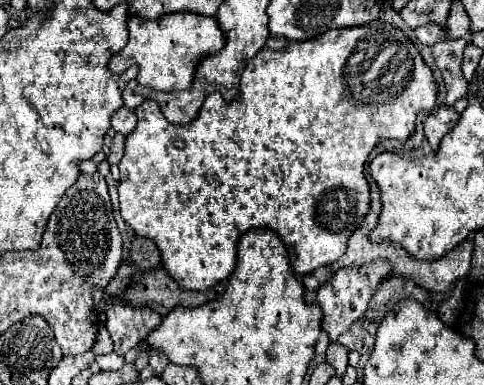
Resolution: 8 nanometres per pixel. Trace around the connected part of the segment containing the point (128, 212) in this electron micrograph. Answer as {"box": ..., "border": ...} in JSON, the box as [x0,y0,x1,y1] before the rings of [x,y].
{"box":[119,20,437,290],"border":[[[381,20],[371,22],[371,26],[357,26],[357,28],[343,28],[343,30],[329,30],[317,38],[305,42],[291,42],[281,50],[263,48],[255,58],[247,62],[247,68],[241,74],[241,90],[233,102],[225,102],[219,92],[207,96],[205,104],[201,106],[199,116],[185,124],[175,126],[163,118],[161,108],[155,100],[145,100],[137,110],[137,128],[127,134],[125,142],[125,156],[119,162],[121,180],[119,180],[119,210],[125,224],[131,228],[133,236],[151,240],[163,260],[163,268],[183,290],[207,290],[221,280],[225,280],[237,262],[237,242],[239,236],[253,228],[269,228],[277,232],[281,242],[285,244],[287,252],[291,254],[291,268],[295,274],[311,274],[315,268],[329,266],[331,262],[339,260],[347,250],[347,238],[351,230],[363,222],[363,214],[367,214],[369,206],[369,190],[367,180],[363,176],[363,166],[371,150],[383,140],[409,140],[415,132],[415,120],[419,112],[429,112],[437,104],[437,84],[433,80],[433,72],[423,62],[419,50],[407,36]]]}

